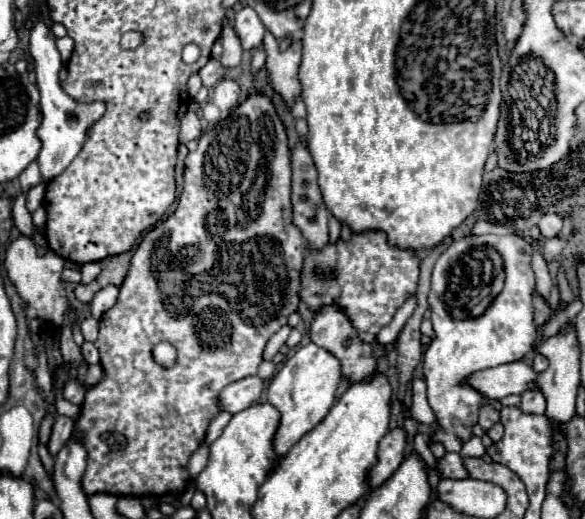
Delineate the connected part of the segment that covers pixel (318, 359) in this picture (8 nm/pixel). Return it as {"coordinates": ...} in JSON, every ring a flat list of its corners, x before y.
{"coordinates":[[309,343,299,347,285,365,271,379,267,389,267,401,281,413,281,423,275,433,275,451,277,455,285,455,303,435,307,435,333,407,335,393,341,381,341,363,339,359,323,347]]}

